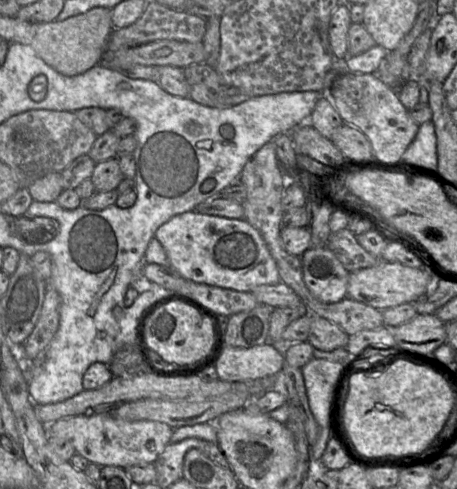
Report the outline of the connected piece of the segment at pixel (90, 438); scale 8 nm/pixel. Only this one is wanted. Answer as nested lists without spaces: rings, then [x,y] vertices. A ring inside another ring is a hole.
[[[111,412],[78,415],[59,419],[47,425],[49,437],[60,437],[72,441],[76,453],[90,463],[101,467],[118,466],[126,468],[139,463],[154,463],[170,443],[173,428],[158,421],[126,421],[114,417]]]

